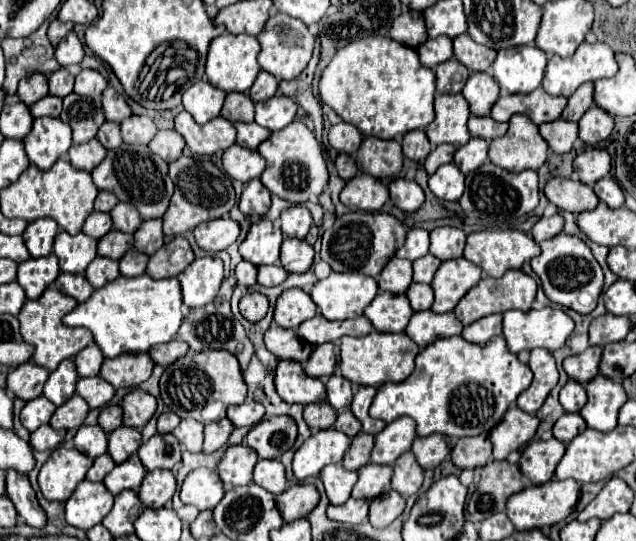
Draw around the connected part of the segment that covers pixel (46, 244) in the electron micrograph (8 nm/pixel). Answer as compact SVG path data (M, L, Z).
M36 219L28 223L24 231L24 241L32 257L46 257L52 253L52 243L54 237L58 235L58 225L56 221L50 219Z

